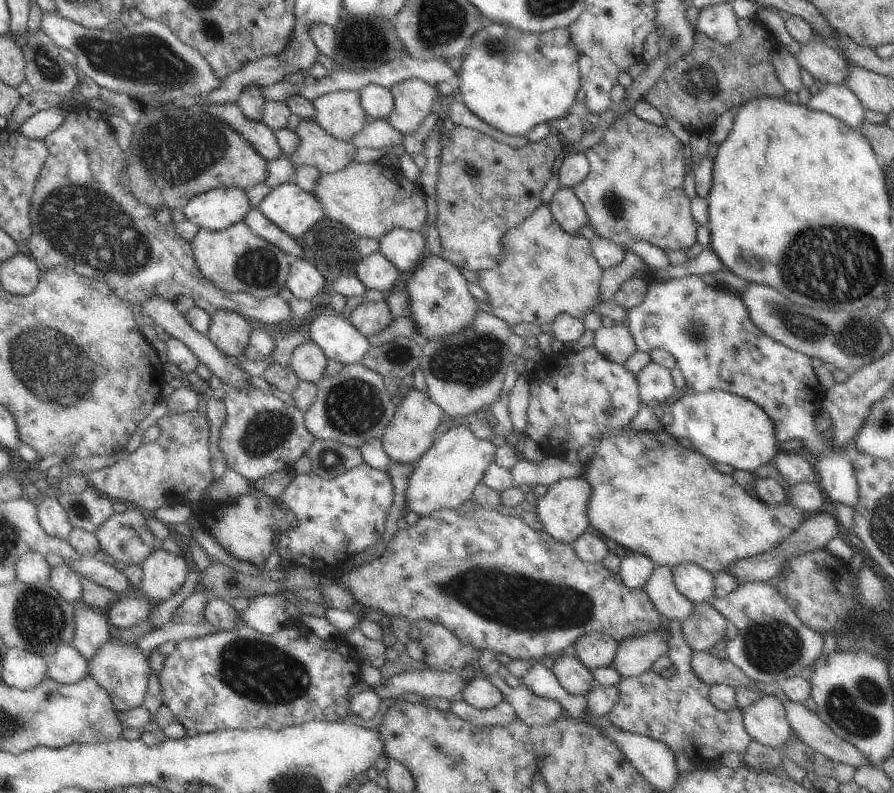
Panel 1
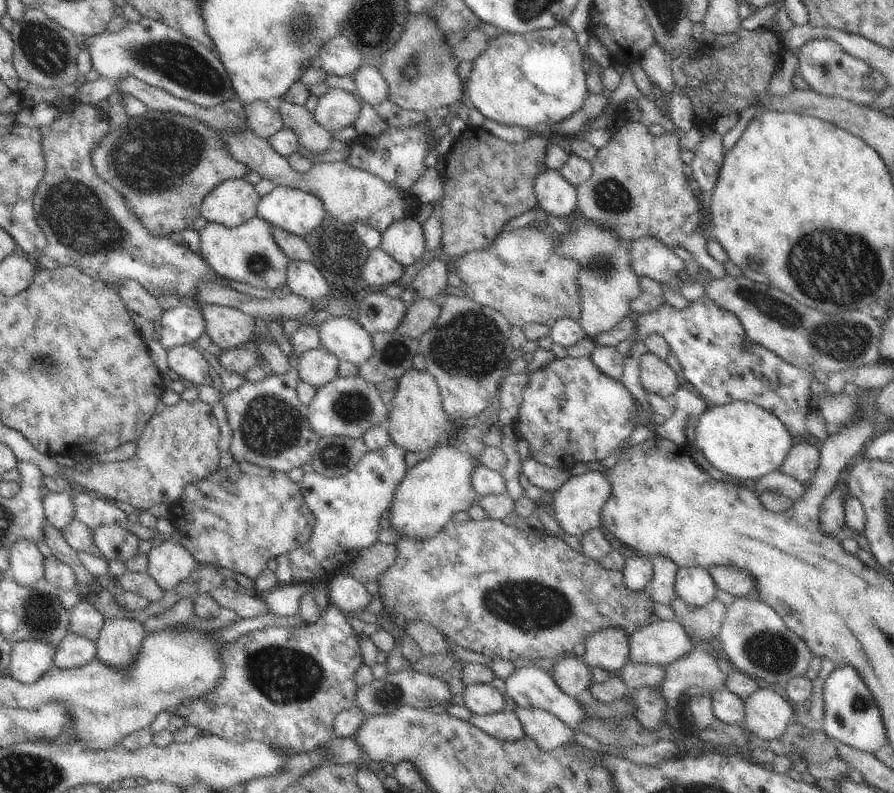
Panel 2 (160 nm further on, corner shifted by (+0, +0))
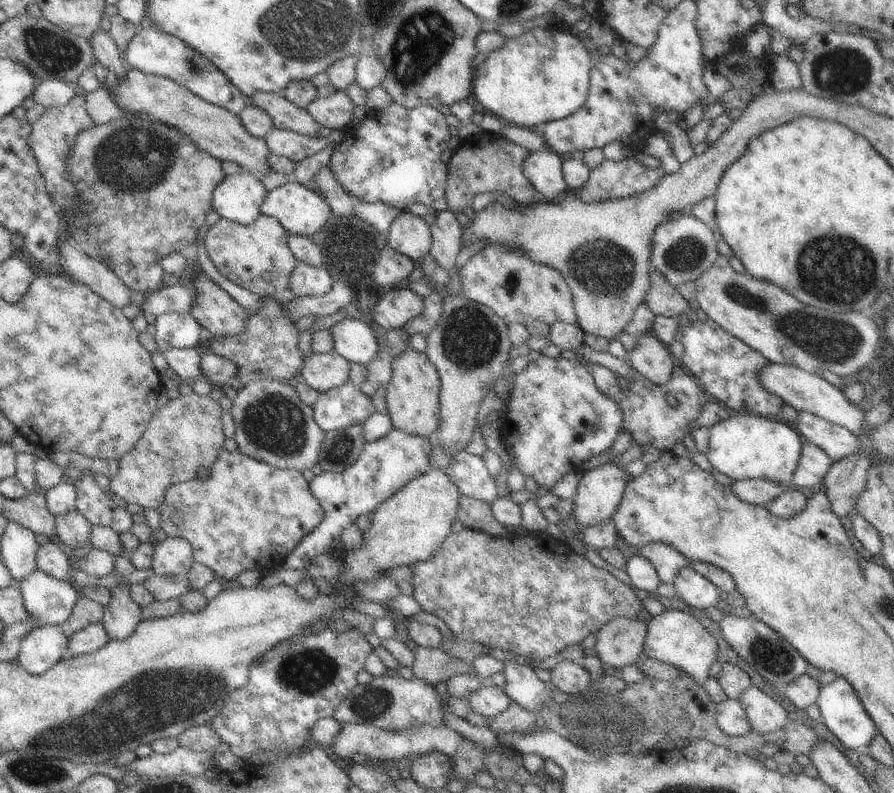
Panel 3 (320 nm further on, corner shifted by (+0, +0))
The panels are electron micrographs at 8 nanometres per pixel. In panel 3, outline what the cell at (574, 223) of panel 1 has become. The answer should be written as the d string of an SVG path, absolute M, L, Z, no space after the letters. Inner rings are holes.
M546 150L530 152L524 160L524 175L546 202L556 202L569 193L561 172L562 157Z

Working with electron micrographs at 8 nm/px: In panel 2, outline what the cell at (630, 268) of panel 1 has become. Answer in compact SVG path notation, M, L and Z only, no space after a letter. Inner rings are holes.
M640 238L628 248L630 266L636 276L649 277L658 283L672 284L673 287L678 286L678 282L682 284L678 274L684 270L686 262L681 251L664 246L656 238Z

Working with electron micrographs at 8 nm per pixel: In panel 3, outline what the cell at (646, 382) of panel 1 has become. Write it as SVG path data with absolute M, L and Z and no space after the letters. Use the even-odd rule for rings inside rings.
M650 331L640 335L638 346L630 352L627 360L646 380L658 386L670 382L676 364L669 348Z

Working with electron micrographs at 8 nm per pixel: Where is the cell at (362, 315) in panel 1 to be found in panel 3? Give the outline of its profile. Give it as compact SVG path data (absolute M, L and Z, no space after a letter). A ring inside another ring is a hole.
M397 287L383 292L372 311L374 323L387 331L405 329L406 324L420 316L424 310L424 297L412 290Z

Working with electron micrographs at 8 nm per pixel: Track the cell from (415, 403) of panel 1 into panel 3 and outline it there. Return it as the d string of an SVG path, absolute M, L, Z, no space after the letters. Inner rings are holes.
M404 350L404 354L392 362L392 376L386 389L387 408L393 428L404 430L406 434L434 438L442 424L439 408L440 378L425 352Z

